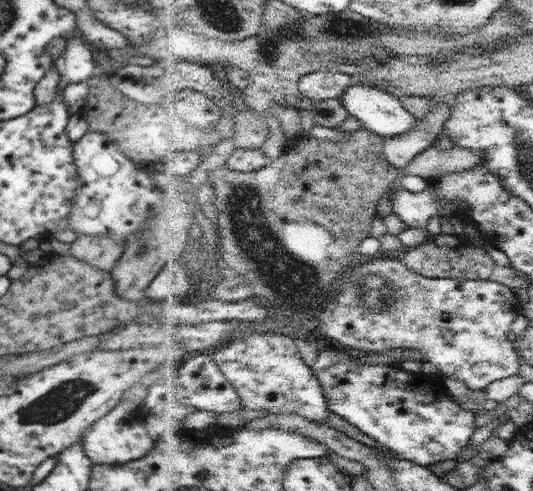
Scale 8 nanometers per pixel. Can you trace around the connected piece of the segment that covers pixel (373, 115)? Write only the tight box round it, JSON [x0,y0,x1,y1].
[341,80,419,138]

